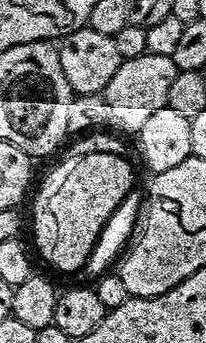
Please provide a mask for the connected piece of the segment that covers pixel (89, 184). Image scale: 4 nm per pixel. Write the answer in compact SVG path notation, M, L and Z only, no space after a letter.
M96 150L76 155L74 162L46 172L37 190L37 207L33 214L31 210L31 230L37 233L35 246L42 259L50 258L59 269L75 272L87 264L103 228L119 204L135 190L133 166L127 159L125 154Z

